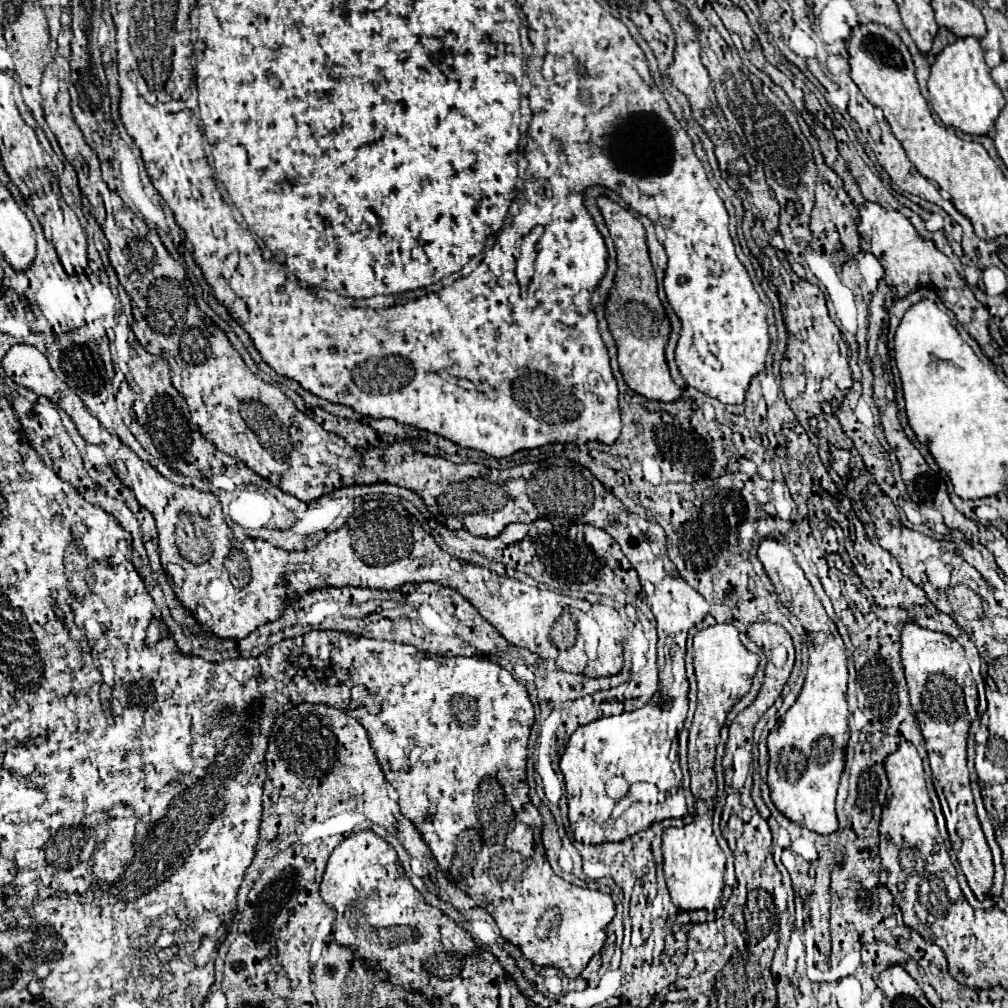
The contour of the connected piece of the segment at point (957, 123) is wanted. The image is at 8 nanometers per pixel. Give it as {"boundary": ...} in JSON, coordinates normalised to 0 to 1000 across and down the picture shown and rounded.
{"boundary":[[[964,36],[950,38],[946,44],[940,44],[925,63],[921,79],[923,103],[937,125],[954,129],[956,133],[976,135],[986,127],[986,121],[996,107],[994,89],[986,83],[982,67],[976,62],[976,52],[972,42]]]}

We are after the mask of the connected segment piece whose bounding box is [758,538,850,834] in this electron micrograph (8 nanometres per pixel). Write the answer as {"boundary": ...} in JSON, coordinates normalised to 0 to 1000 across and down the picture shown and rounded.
{"boundary":[[[760,534],[754,538],[752,554],[762,573],[766,575],[774,597],[794,615],[798,625],[804,629],[804,659],[796,687],[774,714],[774,720],[766,722],[762,730],[762,780],[766,786],[766,796],[786,815],[800,817],[804,823],[813,827],[823,827],[831,821],[827,792],[833,768],[837,764],[837,744],[843,732],[842,705],[839,702],[841,665],[837,637],[782,542],[768,534]]]}

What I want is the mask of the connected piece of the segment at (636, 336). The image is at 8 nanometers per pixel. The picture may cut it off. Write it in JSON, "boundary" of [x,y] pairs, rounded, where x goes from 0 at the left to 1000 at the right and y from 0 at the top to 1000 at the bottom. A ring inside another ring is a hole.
{"boundary":[[[593,194],[591,202],[605,228],[605,234],[611,246],[611,258],[613,258],[613,268],[611,268],[609,284],[605,286],[605,292],[601,298],[599,313],[613,345],[615,369],[619,373],[619,379],[629,389],[645,397],[669,399],[675,395],[677,387],[667,379],[663,361],[659,355],[659,345],[665,331],[665,319],[661,315],[659,304],[651,290],[651,274],[643,256],[639,224],[627,210],[619,208],[615,202],[605,198],[603,194]]]}

